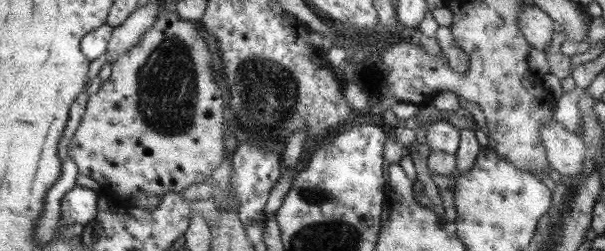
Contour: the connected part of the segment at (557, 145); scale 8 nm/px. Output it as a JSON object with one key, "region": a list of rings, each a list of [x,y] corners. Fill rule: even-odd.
{"region":[[[552,119],[540,128],[543,146],[549,164],[562,176],[577,176],[582,173],[583,161],[589,157],[584,140],[569,132],[560,122]]]}

